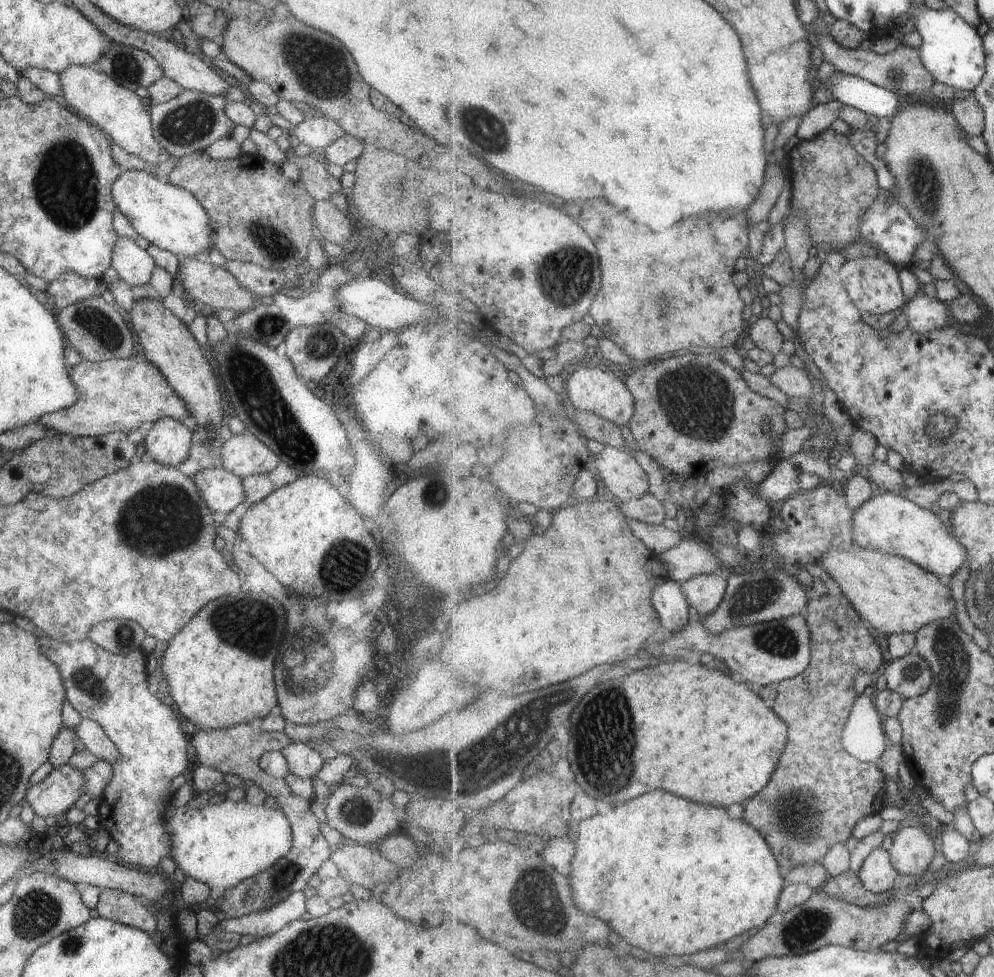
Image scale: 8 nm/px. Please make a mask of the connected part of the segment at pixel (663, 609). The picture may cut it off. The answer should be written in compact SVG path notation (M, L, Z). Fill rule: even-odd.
M665 581L655 588L653 602L666 633L682 631L689 624L692 606L677 581Z

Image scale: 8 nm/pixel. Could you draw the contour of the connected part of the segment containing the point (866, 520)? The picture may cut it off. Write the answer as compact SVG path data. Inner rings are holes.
M875 493L855 509L851 528L854 542L861 548L905 557L937 576L955 576L969 556L967 547L949 534L936 512L919 508L911 499L893 493Z

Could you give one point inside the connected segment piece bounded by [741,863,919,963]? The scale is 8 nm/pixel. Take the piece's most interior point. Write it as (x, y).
(823, 920)

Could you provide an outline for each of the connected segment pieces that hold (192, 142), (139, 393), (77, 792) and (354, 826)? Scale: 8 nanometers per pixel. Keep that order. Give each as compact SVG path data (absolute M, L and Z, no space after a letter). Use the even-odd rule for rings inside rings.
M183 89L164 103L148 103L148 115L152 124L153 138L164 154L178 159L195 151L203 151L218 138L231 136L234 124L224 115L226 99L201 91Z
M131 354L127 358L111 357L102 361L82 360L79 364L69 368L69 378L76 386L76 401L64 409L53 411L38 417L46 430L57 435L71 435L74 437L98 437L107 433L121 431L130 433L145 422L155 422L160 418L172 418L181 421L191 417L184 400L169 386L167 379L143 355Z
M65 763L59 768L53 767L41 782L34 785L29 785L26 790L26 795L23 801L27 802L34 816L37 815L44 819L46 816L53 816L55 818L63 817L65 812L69 810L73 803L83 794L83 773Z
M346 778L329 791L329 796L324 806L325 824L329 828L337 830L344 841L362 845L375 845L387 835L400 830L397 825L397 818L393 813L395 809L396 807L389 798L375 792L369 785L362 788L354 787L349 785Z

